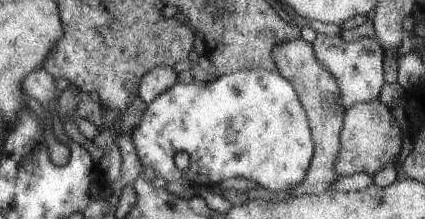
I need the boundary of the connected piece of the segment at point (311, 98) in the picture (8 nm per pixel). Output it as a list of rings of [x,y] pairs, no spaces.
[[[301,37],[277,44],[273,48],[272,56],[277,71],[293,86],[302,108],[307,114],[314,143],[314,156],[303,181],[297,184],[293,190],[281,193],[264,188],[259,189],[259,193],[266,200],[273,201],[284,200],[299,194],[323,193],[325,190],[329,190],[332,183],[339,177],[334,168],[334,161],[337,159],[340,148],[340,131],[346,109],[341,105],[341,93],[337,80],[318,62],[312,43],[306,42]]]

